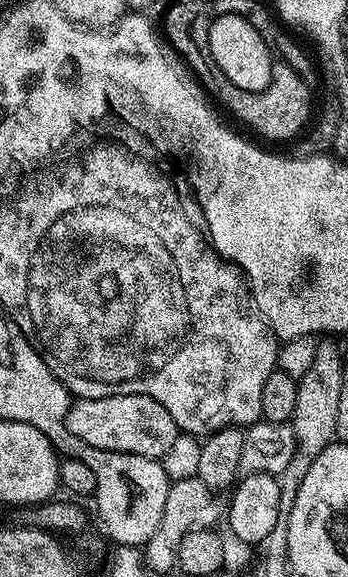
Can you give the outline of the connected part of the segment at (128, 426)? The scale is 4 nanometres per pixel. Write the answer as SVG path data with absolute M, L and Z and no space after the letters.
M152 394L145 396L97 396L94 400L81 400L72 405L68 416L65 417L64 427L69 427L73 436L78 436L85 444L93 448L102 448L112 454L129 453L131 455L143 455L156 458L164 457L171 450L171 446L179 438L179 425L177 419L155 399Z

